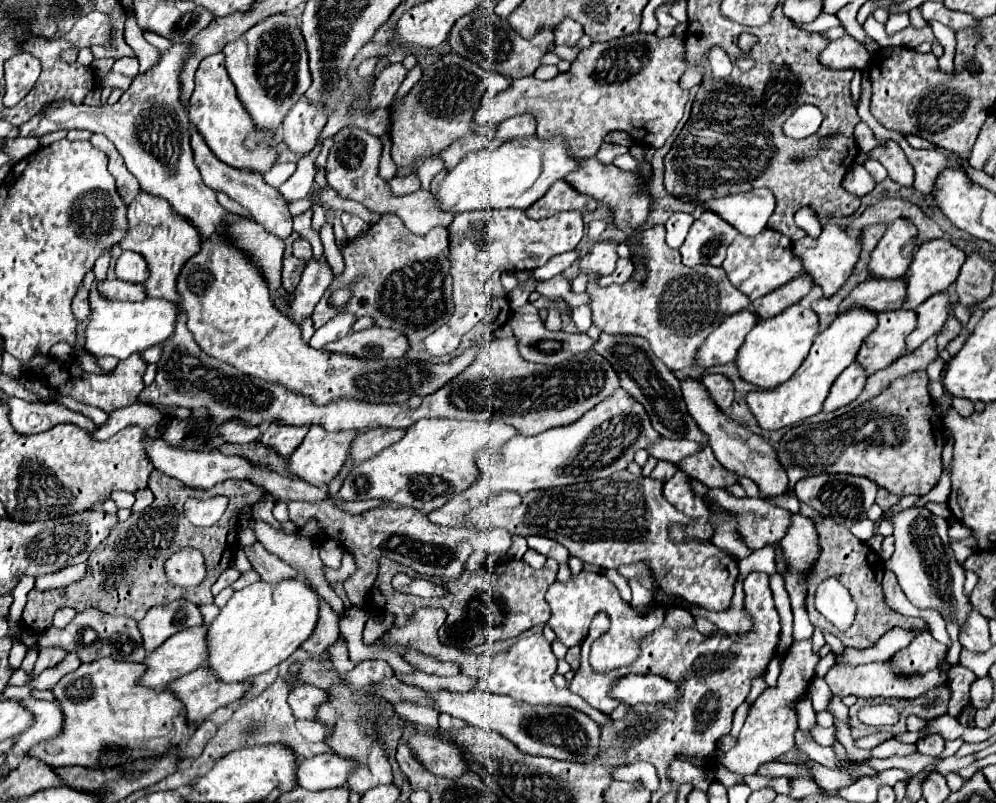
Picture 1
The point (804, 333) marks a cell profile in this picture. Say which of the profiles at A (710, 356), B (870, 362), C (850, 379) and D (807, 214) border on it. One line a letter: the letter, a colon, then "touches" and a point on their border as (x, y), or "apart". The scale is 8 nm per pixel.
A: touches (744, 339)
B: apart
C: apart
D: apart

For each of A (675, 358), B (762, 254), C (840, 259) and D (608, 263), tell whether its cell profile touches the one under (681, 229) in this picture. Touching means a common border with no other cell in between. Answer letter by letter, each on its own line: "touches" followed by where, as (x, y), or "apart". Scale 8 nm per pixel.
A: touches (665, 240)
B: apart
C: apart
D: apart

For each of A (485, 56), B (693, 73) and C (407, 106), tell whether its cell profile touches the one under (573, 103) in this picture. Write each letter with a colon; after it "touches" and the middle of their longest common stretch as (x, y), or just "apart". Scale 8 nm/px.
A: touches (521, 77)
B: touches (679, 81)
C: touches (474, 114)

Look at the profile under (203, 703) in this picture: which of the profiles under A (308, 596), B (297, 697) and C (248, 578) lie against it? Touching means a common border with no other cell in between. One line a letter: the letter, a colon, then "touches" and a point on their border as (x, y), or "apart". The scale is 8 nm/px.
A: touches (219, 679)
B: apart
C: apart

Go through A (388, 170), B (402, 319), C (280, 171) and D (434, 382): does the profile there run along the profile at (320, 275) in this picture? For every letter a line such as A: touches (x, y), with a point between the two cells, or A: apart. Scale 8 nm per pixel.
A: apart
B: touches (321, 296)
C: apart
D: touches (293, 320)

